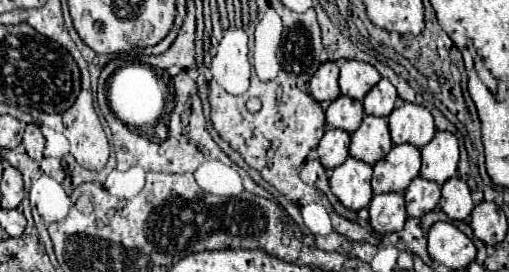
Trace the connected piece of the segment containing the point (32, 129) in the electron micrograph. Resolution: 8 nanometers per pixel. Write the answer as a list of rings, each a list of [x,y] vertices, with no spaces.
[[[27,124],[25,128],[25,134],[23,134],[23,146],[27,150],[27,154],[33,158],[33,160],[43,160],[43,148],[45,148],[45,138],[39,130],[37,124]]]

